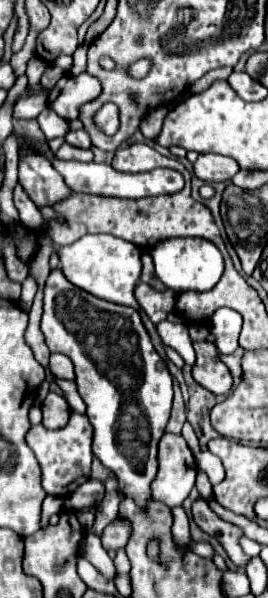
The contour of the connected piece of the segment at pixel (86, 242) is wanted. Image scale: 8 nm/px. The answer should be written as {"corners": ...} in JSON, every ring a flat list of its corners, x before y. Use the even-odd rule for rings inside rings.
{"corners":[[88,234,80,238,78,242,66,246,60,250,60,262,62,262,62,272,64,276,78,288,114,302,122,306,132,306,140,308,136,298,134,298,134,288,140,280,142,272,142,262,140,262,140,248,132,242,126,242,122,238,114,236,100,236,100,234]]}

